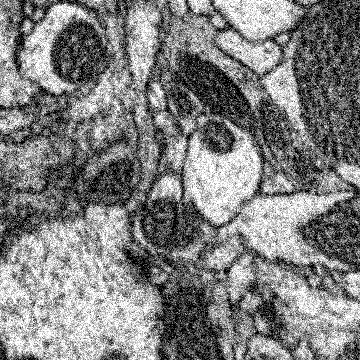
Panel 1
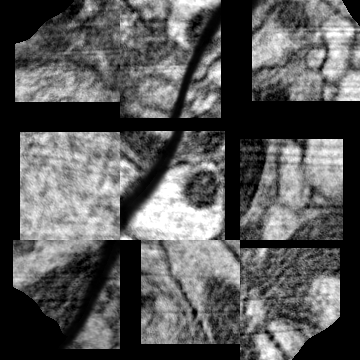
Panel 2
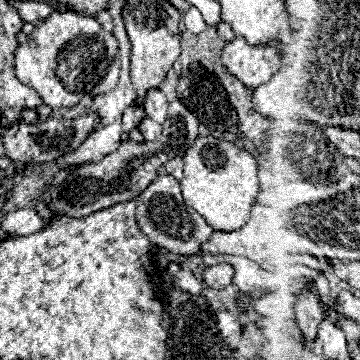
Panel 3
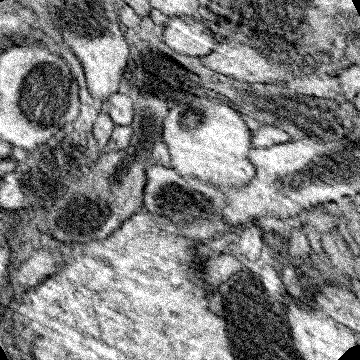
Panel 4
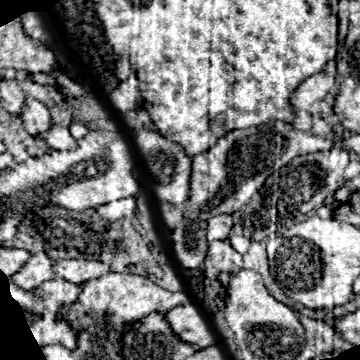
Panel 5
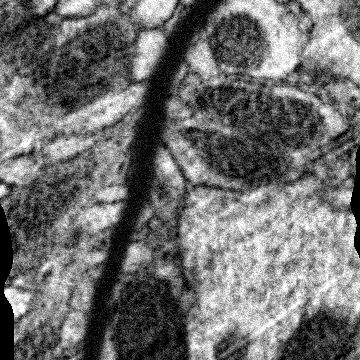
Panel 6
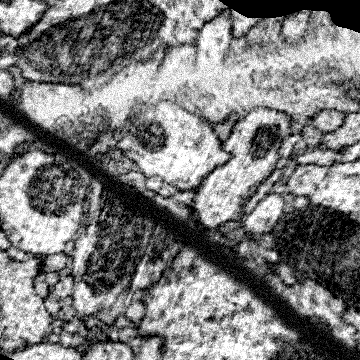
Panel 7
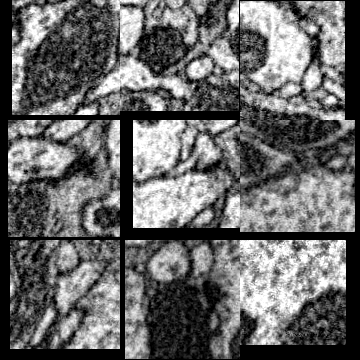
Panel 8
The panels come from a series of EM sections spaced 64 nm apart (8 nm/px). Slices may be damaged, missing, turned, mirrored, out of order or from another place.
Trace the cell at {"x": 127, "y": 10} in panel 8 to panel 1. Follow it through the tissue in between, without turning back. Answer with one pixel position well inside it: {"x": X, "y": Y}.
{"x": 261, "y": 59}

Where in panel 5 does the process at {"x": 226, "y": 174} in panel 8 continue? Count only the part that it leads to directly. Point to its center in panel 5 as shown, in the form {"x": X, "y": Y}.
{"x": 92, "y": 174}

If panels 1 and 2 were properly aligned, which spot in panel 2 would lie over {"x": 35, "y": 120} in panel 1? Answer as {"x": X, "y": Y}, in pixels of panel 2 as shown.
{"x": 136, "y": 38}

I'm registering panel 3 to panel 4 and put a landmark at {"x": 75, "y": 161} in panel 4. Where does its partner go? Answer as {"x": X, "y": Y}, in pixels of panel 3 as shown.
{"x": 95, "y": 133}

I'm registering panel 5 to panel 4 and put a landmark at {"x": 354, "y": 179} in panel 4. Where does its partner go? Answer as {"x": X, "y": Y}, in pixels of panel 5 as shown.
{"x": 16, "y": 179}

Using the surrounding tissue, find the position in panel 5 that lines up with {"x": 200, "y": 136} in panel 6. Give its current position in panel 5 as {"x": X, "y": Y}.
{"x": 227, "y": 191}

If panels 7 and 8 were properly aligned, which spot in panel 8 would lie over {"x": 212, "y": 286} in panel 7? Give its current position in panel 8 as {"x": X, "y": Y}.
{"x": 294, "y": 223}

